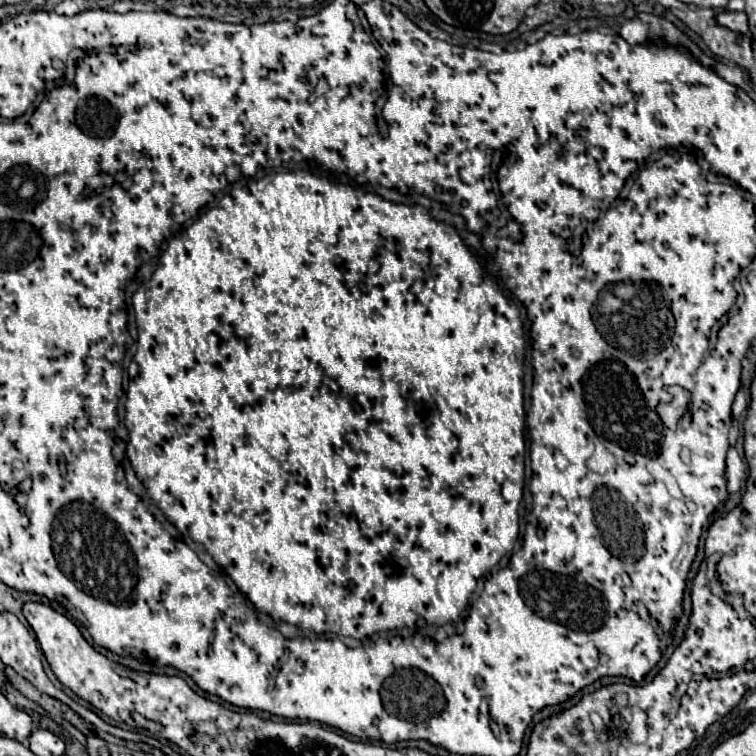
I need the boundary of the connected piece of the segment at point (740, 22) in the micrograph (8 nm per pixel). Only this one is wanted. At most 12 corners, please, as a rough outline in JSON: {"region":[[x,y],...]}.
{"region":[[724,10],[718,18],[720,26],[748,34],[748,18],[744,12]]}

